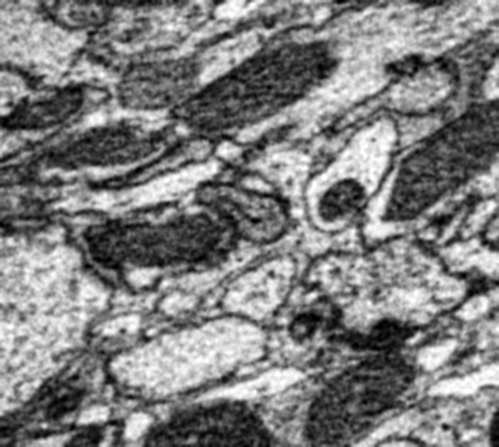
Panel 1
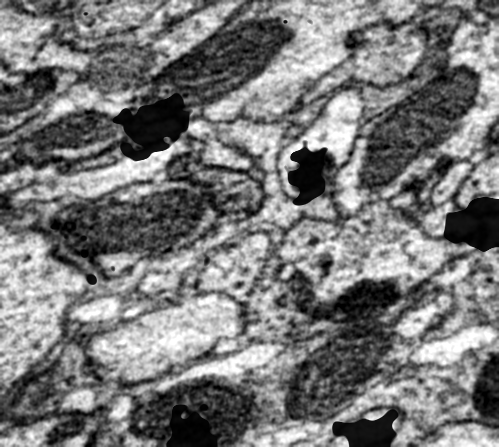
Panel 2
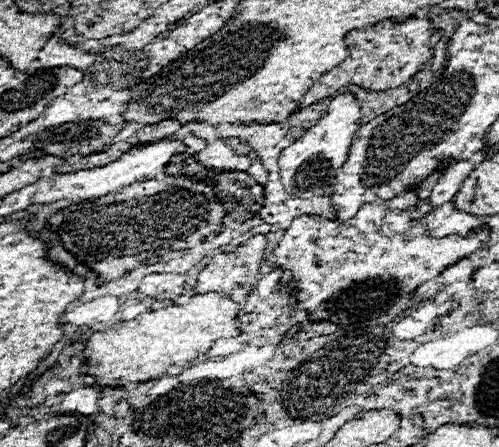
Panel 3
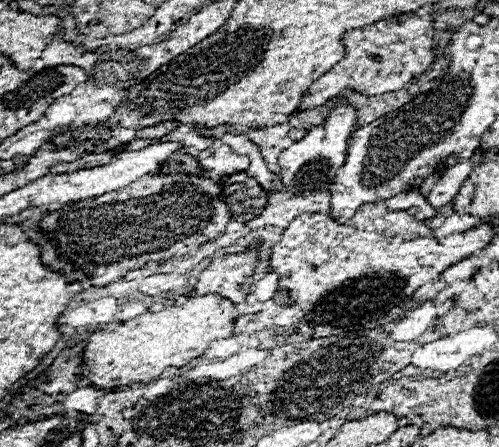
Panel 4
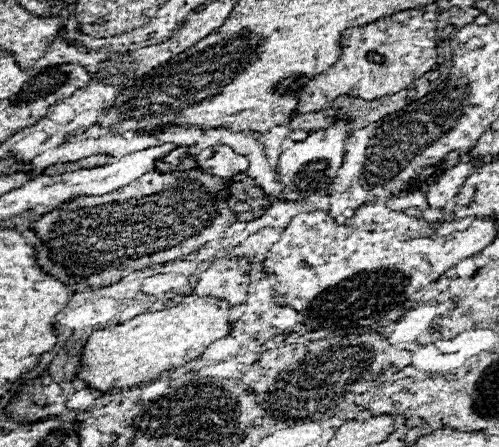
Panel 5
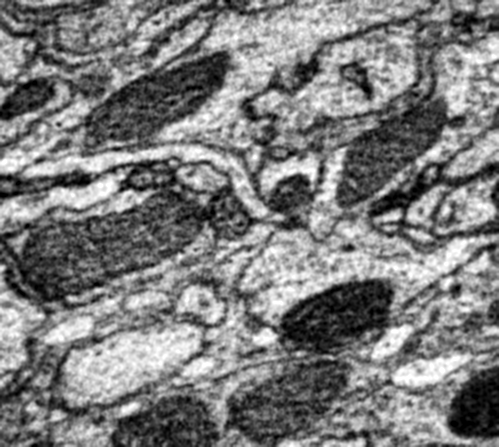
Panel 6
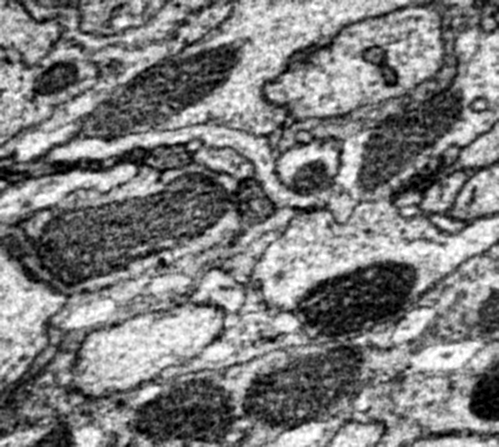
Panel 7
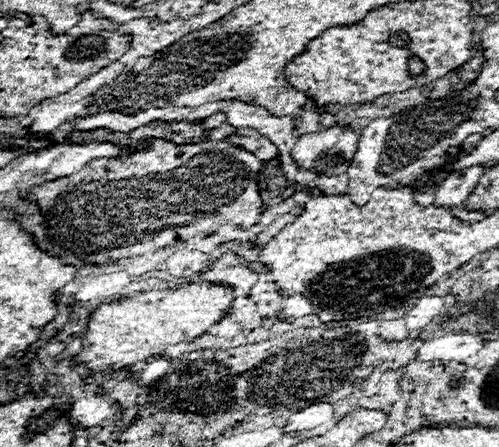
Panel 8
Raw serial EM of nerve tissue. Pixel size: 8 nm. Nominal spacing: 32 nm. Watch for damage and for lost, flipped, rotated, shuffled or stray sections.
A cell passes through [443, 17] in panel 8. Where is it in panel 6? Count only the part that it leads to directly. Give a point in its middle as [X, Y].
[389, 56]

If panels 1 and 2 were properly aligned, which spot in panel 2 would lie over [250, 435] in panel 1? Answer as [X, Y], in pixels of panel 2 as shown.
[235, 410]

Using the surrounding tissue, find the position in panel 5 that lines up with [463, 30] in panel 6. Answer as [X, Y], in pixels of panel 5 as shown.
[484, 14]

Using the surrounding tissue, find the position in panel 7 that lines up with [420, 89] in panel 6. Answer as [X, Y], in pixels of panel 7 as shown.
[441, 73]

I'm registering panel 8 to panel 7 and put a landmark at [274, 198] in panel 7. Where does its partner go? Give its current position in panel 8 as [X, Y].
[292, 179]

